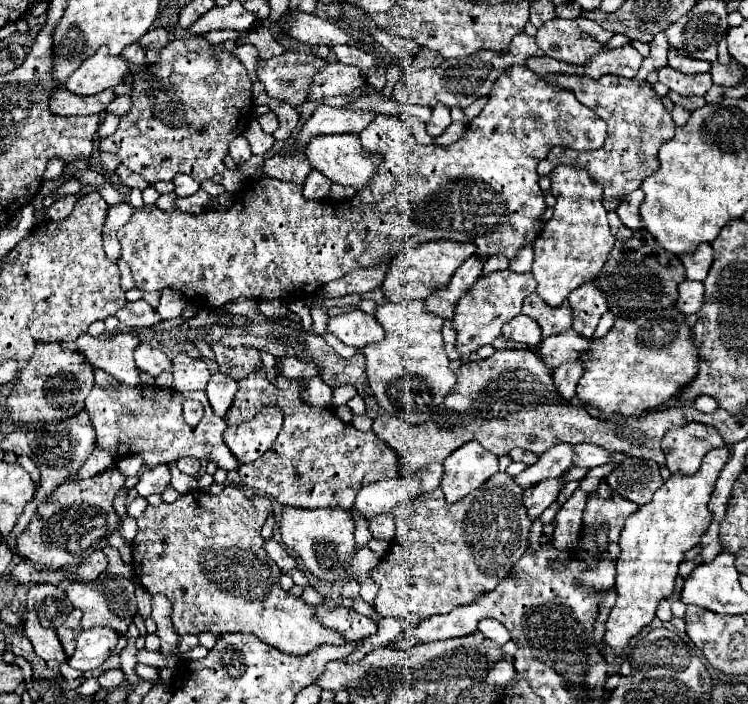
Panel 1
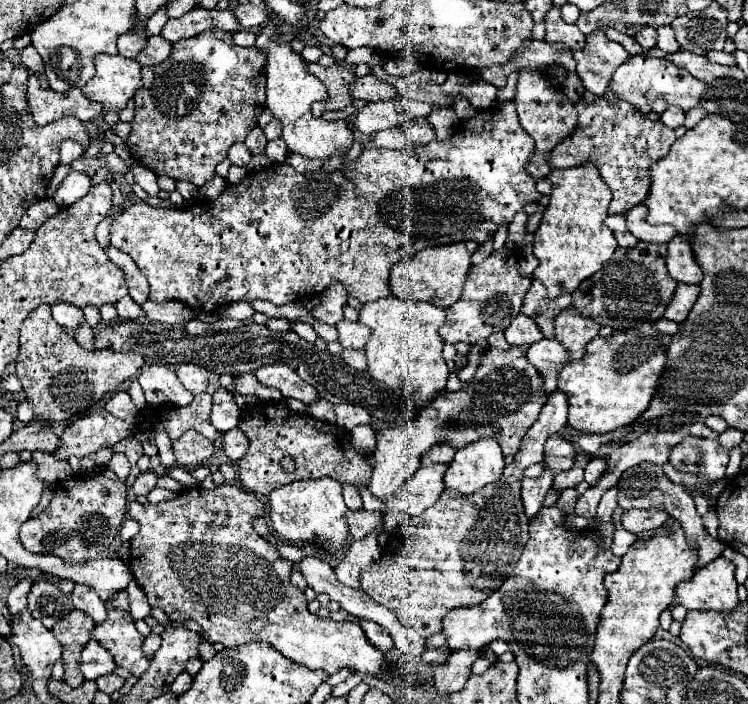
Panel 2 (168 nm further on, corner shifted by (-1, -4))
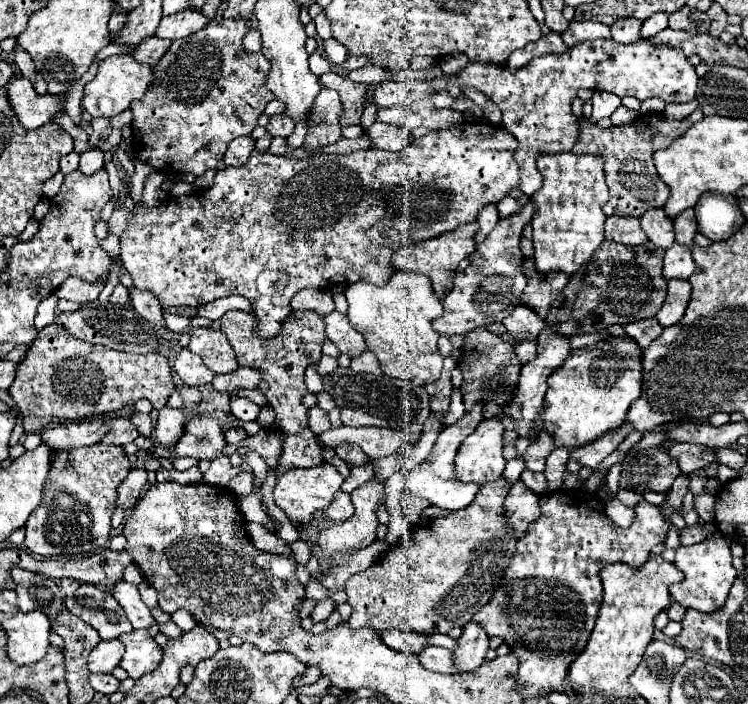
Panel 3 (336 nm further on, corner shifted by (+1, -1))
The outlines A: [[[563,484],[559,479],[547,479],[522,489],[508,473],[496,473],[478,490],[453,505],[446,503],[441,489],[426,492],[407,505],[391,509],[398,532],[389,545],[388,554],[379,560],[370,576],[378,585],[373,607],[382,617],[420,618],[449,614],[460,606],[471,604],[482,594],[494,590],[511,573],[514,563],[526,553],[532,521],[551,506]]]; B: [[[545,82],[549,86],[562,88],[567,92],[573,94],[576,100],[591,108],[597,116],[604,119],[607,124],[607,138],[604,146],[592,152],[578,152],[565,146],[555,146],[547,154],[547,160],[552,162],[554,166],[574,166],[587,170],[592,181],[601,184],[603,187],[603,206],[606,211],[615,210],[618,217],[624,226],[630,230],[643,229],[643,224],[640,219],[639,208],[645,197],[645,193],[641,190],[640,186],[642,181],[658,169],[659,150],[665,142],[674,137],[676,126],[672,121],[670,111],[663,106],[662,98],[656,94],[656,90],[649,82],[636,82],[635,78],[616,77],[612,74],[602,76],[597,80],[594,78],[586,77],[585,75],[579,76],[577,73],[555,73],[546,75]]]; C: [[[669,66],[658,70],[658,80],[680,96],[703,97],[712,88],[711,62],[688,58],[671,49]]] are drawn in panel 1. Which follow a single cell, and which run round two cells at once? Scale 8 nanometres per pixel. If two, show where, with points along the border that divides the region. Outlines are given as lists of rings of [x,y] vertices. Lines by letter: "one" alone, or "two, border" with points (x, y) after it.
A: two, border (523, 489), (521, 491), (521, 500), (531, 521)
B: two, border (639, 188), (630, 191), (617, 204), (615, 209)
C: two, border (669, 64), (685, 74), (709, 73)

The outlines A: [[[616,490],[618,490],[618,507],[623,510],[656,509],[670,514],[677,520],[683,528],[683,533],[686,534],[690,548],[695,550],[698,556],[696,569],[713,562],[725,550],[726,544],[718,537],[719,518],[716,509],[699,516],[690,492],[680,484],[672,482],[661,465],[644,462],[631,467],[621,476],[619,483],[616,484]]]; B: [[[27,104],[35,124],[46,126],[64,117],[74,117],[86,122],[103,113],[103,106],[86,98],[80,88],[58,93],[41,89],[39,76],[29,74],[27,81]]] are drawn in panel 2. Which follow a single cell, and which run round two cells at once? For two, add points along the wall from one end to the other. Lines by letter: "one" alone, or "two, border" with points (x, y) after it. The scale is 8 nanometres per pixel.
A: two, border (701, 516), (700, 519), (706, 531), (721, 542)
B: one

